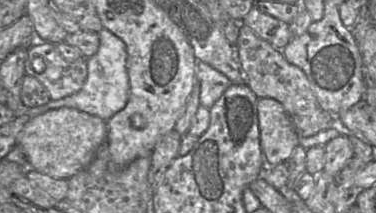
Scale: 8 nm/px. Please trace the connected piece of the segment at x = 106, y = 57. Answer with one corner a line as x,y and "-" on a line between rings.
103,28
98,34
100,40
98,50
94,55
86,58
87,77
82,88
75,94
58,100
50,100
42,106
26,109
26,115
29,118
33,118
49,110
69,107
107,121
126,106
130,91
126,45
120,38
107,29

